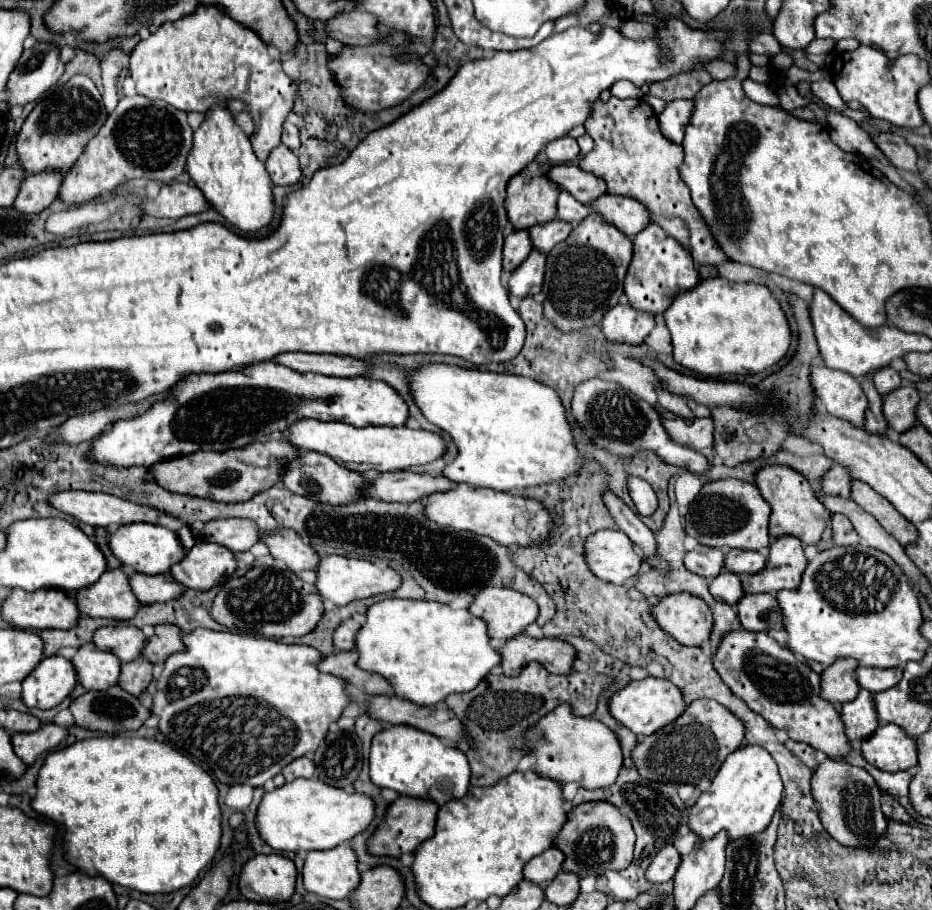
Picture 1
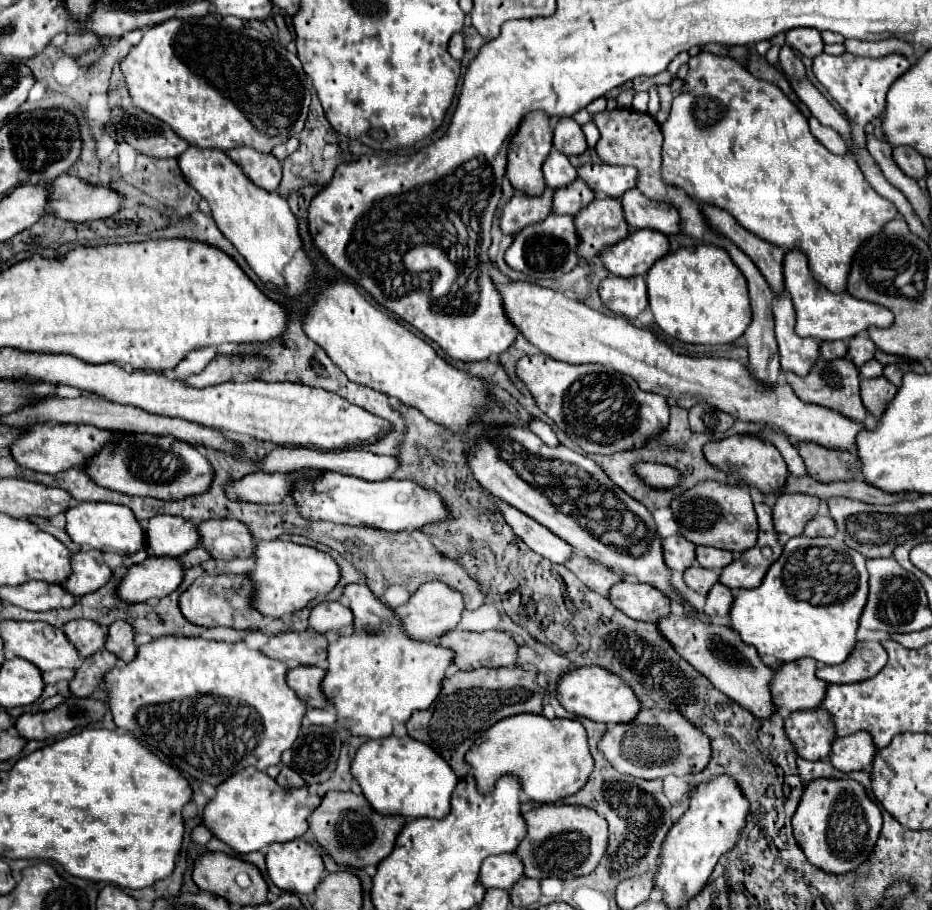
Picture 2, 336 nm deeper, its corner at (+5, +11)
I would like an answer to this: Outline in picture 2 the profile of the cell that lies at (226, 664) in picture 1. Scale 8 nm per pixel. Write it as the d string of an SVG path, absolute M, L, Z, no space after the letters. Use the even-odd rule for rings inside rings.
M162 636L140 646L138 656L124 668L112 668L104 682L108 684L110 710L118 728L128 730L138 742L146 742L142 746L162 752L182 774L218 786L246 766L266 770L278 764L282 752L298 738L306 706L288 688L286 672L288 666L284 662L264 656L244 642Z

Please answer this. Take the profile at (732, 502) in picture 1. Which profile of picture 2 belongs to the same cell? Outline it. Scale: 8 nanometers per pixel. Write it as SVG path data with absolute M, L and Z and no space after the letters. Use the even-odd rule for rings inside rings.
M696 484L696 488L690 488L676 496L670 506L678 522L678 532L698 546L714 546L740 554L756 544L758 522L752 496L746 484Z

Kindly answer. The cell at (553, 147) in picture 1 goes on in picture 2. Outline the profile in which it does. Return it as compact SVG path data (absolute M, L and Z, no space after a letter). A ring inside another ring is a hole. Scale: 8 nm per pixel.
M560 118L554 128L554 148L566 156L582 154L586 150L586 138L580 126L572 118Z

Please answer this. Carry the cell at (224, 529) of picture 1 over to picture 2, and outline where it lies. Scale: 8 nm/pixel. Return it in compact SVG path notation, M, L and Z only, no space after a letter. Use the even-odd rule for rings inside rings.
M162 514L148 522L146 542L154 556L182 556L200 544L200 532L190 520Z

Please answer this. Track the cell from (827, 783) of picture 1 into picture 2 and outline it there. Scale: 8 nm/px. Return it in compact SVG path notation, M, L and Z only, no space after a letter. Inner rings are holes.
M852 778L812 780L812 784L804 788L792 826L798 846L814 866L842 874L856 870L872 854L882 828L882 812L864 786Z

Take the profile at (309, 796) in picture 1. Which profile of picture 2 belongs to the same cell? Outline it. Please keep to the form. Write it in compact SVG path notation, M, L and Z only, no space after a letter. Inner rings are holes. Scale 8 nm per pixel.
M244 768L218 786L216 796L204 808L204 826L210 828L214 836L226 842L234 852L248 854L254 850L264 850L268 844L274 842L290 842L294 838L300 838L308 830L308 816L318 808L320 800L322 798L318 794L310 794L308 786L282 788L266 772L260 772L256 768Z

